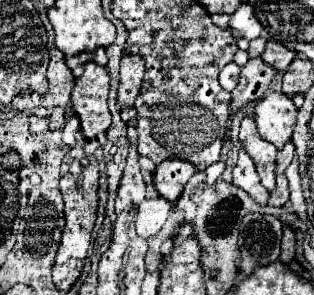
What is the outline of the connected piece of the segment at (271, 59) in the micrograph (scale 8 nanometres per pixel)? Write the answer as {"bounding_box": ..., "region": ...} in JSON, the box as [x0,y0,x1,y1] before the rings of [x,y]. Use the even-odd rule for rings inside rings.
{"bounding_box":[261,40,295,72],"region":[[[269,40],[269,42],[267,42],[267,48],[265,48],[265,52],[263,52],[261,58],[263,58],[269,66],[273,66],[275,70],[283,72],[283,70],[287,70],[287,66],[293,62],[295,52],[291,52],[289,48],[285,48],[281,42]]]}

